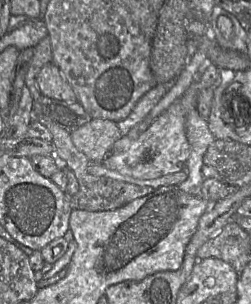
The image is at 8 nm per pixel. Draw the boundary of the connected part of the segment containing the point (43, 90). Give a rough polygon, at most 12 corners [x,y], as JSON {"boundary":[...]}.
{"boundary":[[44,65],[36,76],[40,93],[64,102],[77,96],[58,67]]}

